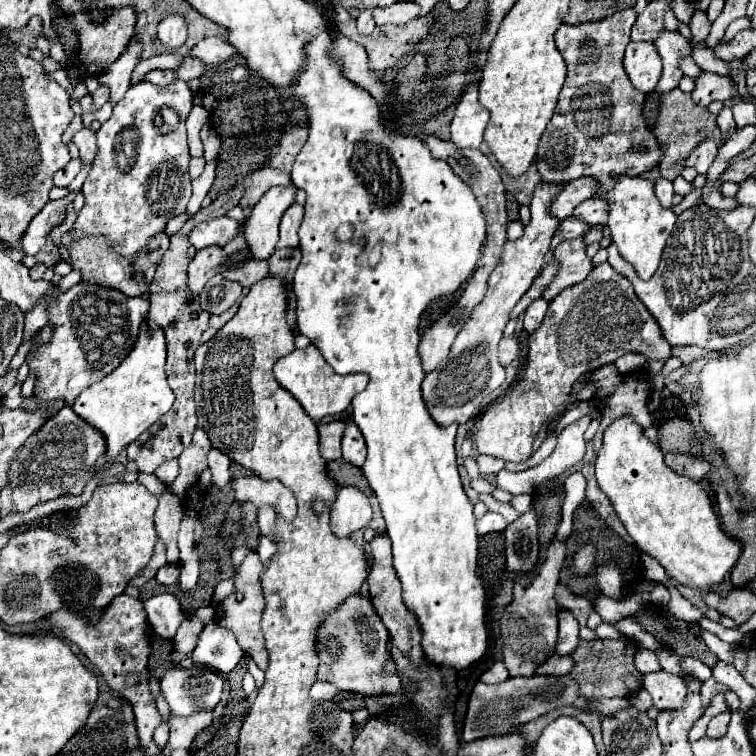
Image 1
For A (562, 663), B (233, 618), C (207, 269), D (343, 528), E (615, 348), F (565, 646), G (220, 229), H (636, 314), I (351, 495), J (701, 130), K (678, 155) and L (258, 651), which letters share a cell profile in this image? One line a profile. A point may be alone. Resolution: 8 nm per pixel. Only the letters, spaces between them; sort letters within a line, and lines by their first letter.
A
B L
C
D I
E H
F
G
J K

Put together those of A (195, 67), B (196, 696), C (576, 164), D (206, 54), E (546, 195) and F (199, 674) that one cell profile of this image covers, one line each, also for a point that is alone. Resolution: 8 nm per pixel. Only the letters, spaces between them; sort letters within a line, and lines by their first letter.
A
B F
C
D
E

